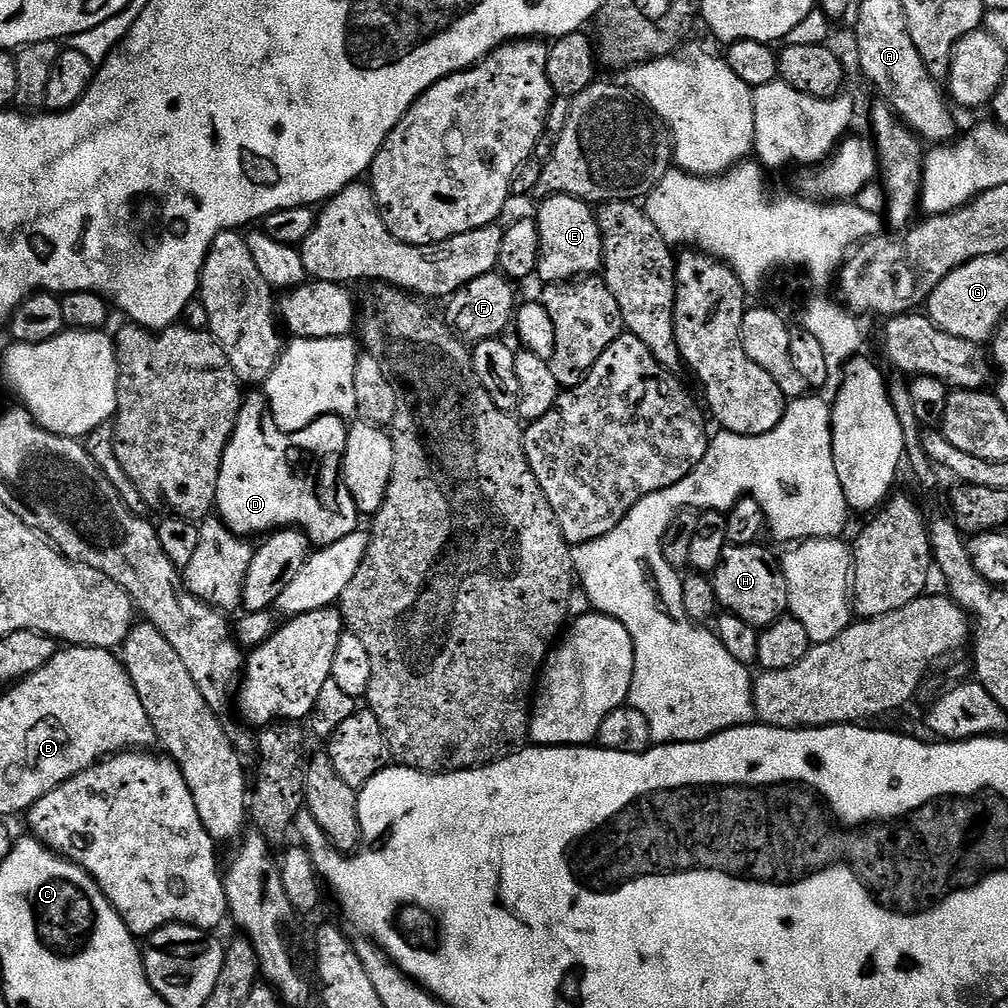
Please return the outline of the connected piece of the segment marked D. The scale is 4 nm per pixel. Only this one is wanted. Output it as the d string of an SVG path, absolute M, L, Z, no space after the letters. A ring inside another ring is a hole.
M252 390L244 397L236 429L222 458L218 478L215 511L226 527L238 536L252 538L255 532L271 534L295 528L304 533L313 545L333 544L346 534L357 531L362 514L356 508L350 490L344 485L341 468L348 441L349 425L338 416L324 416L309 428L288 435L275 422L271 406L263 391ZM292 444L301 448L312 460L328 471L332 496L312 496L308 480L292 465Z

